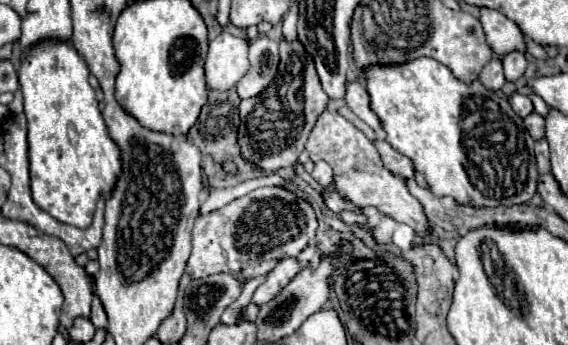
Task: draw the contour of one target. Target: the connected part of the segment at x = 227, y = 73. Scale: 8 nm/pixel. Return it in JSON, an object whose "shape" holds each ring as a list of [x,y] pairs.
{"shape":[[[224,31],[210,41],[206,55],[206,85],[210,89],[232,89],[246,75],[248,67],[248,41],[244,37]]]}

